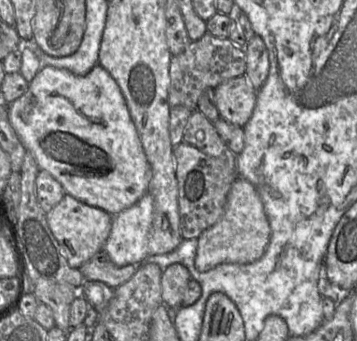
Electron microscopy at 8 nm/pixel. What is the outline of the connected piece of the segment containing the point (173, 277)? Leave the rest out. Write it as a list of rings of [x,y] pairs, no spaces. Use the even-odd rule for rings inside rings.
[[[180,263],[169,265],[161,275],[163,304],[173,309],[181,307],[190,279],[192,279],[191,274],[184,265]]]

